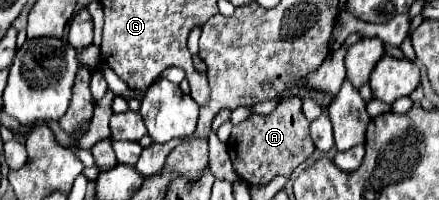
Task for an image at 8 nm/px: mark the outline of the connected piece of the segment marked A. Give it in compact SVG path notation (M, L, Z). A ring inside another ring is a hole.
M285 96L279 106L267 116L251 116L245 122L233 126L227 142L229 154L239 176L249 184L267 184L275 176L291 176L291 172L311 156L315 150L309 136L309 120L301 110L301 98Z

